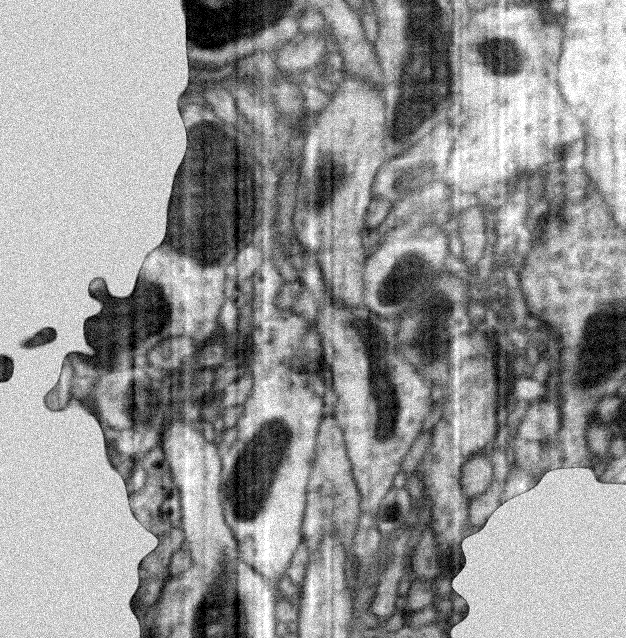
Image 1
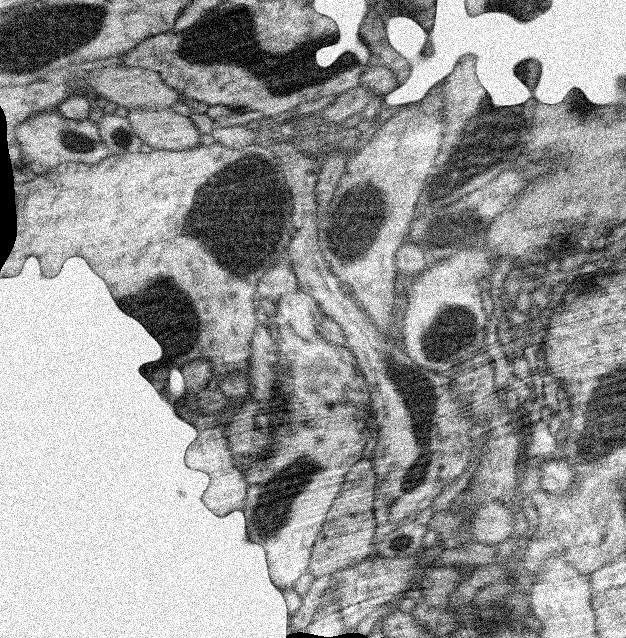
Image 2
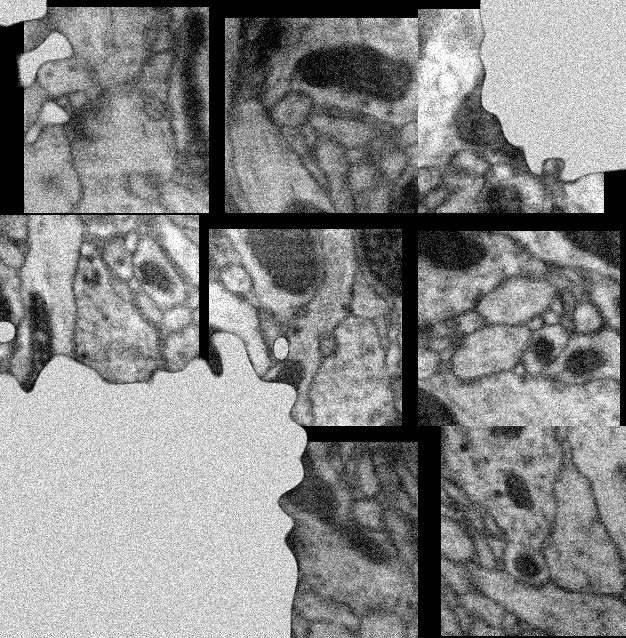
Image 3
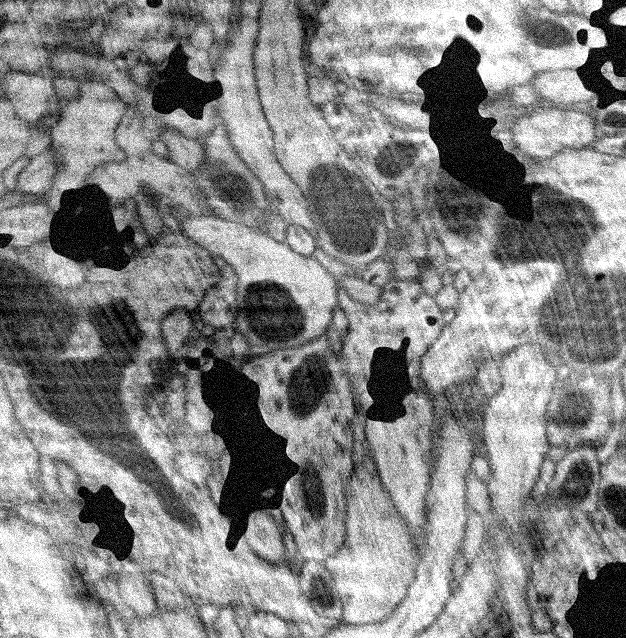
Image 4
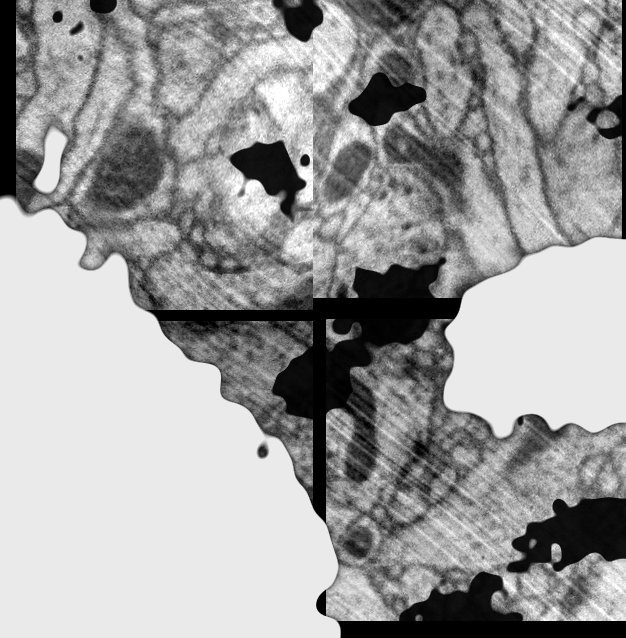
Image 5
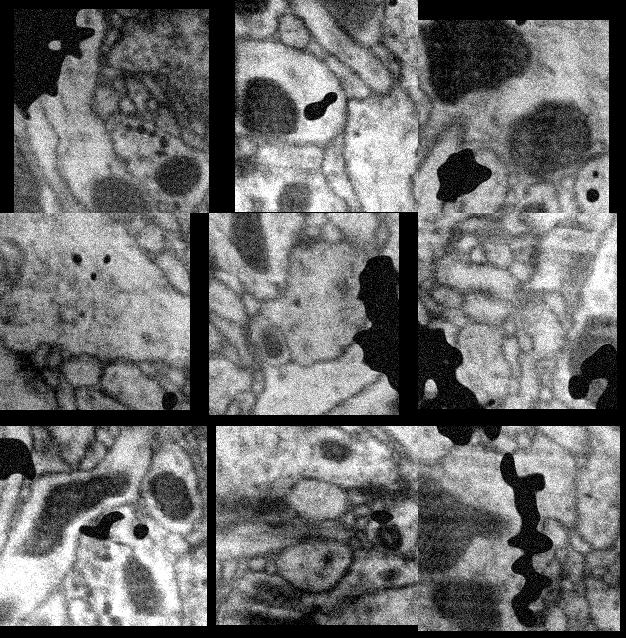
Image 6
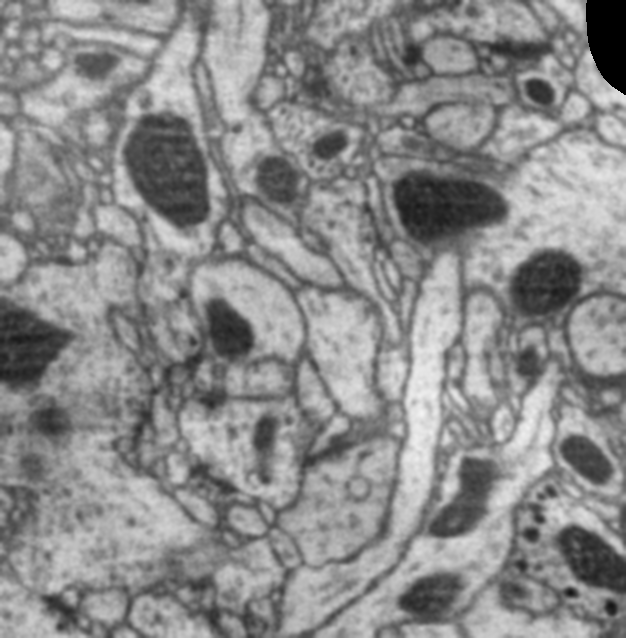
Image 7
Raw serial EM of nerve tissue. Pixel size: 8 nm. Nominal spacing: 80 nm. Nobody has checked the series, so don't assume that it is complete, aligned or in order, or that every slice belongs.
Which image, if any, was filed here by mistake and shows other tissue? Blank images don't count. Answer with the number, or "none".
none

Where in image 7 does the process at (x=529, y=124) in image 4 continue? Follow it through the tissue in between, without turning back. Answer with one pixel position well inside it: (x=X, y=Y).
(x=461, y=127)

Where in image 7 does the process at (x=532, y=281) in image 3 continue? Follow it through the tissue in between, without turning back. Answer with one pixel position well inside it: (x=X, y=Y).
(x=446, y=55)

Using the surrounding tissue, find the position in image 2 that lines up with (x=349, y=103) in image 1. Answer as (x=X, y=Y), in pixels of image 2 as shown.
(x=396, y=148)

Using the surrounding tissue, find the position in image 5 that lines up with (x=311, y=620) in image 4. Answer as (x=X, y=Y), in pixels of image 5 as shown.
(x=375, y=567)

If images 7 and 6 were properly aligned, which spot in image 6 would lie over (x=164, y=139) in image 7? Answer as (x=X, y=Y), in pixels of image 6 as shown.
(x=604, y=339)

